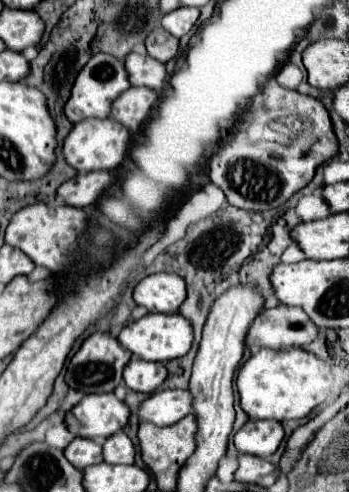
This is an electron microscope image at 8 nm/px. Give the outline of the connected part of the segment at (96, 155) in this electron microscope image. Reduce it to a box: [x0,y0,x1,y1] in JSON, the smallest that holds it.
[64,118,130,174]

